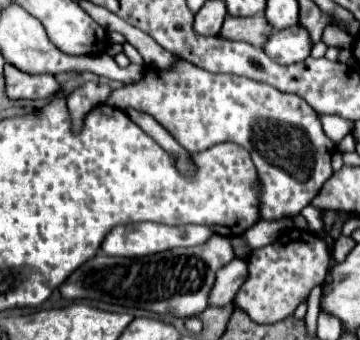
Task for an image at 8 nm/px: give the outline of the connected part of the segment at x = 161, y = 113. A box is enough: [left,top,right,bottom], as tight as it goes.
[106,60,334,220]

